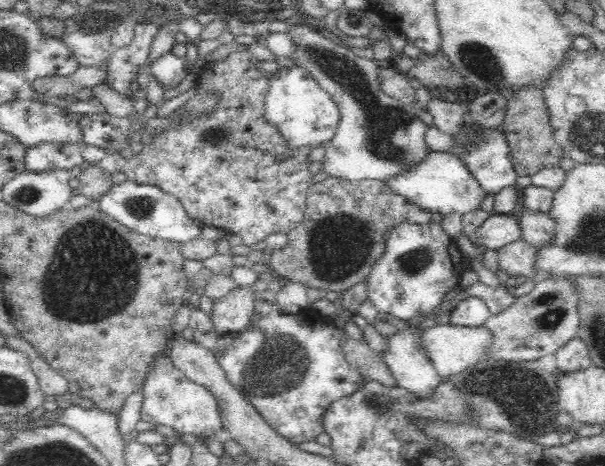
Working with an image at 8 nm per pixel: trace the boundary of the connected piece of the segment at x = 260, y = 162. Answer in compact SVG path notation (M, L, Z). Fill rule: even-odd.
M234 51L230 53L226 59L218 62L204 62L196 68L198 73L198 80L196 82L197 93L204 90L218 90L220 92L220 107L204 117L204 119L196 119L194 122L189 122L184 126L178 128L172 128L171 131L165 132L160 136L152 136L152 141L148 145L144 145L144 149L130 159L124 159L120 154L106 154L101 161L95 163L96 167L103 170L104 173L110 175L116 175L116 173L124 173L126 180L134 183L139 183L142 186L155 186L168 195L174 196L180 201L180 204L185 208L186 214L191 219L200 219L203 224L212 225L216 228L225 230L228 233L235 233L242 238L243 244L250 247L254 246L258 241L262 241L267 235L271 233L287 233L290 231L304 216L307 209L307 195L308 187L312 185L313 176L310 173L310 165L308 156L310 151L304 149L291 149L286 146L284 140L280 138L280 135L274 128L270 128L264 121L263 116L263 101L268 89L268 78L263 71L260 71L252 64L252 58L250 52Z

